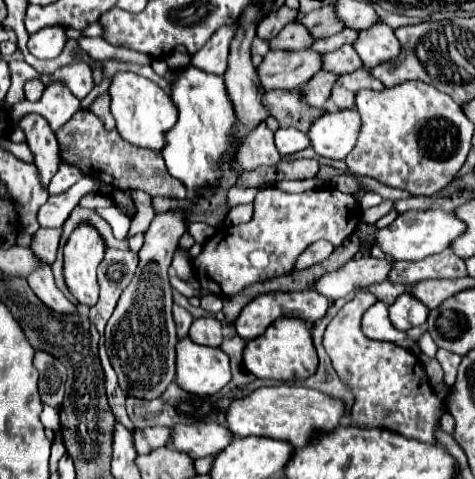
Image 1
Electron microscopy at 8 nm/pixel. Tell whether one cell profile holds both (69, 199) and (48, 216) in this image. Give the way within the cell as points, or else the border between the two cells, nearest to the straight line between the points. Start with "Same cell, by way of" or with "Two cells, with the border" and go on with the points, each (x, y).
Same cell, by way of (70, 201)

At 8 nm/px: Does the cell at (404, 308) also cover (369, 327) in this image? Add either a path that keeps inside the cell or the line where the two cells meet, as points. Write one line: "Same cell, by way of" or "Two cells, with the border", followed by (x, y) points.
Two cells, with the border (389, 305), (389, 319), (392, 323), (392, 326), (394, 328), (397, 328), (398, 330), (407, 332)

